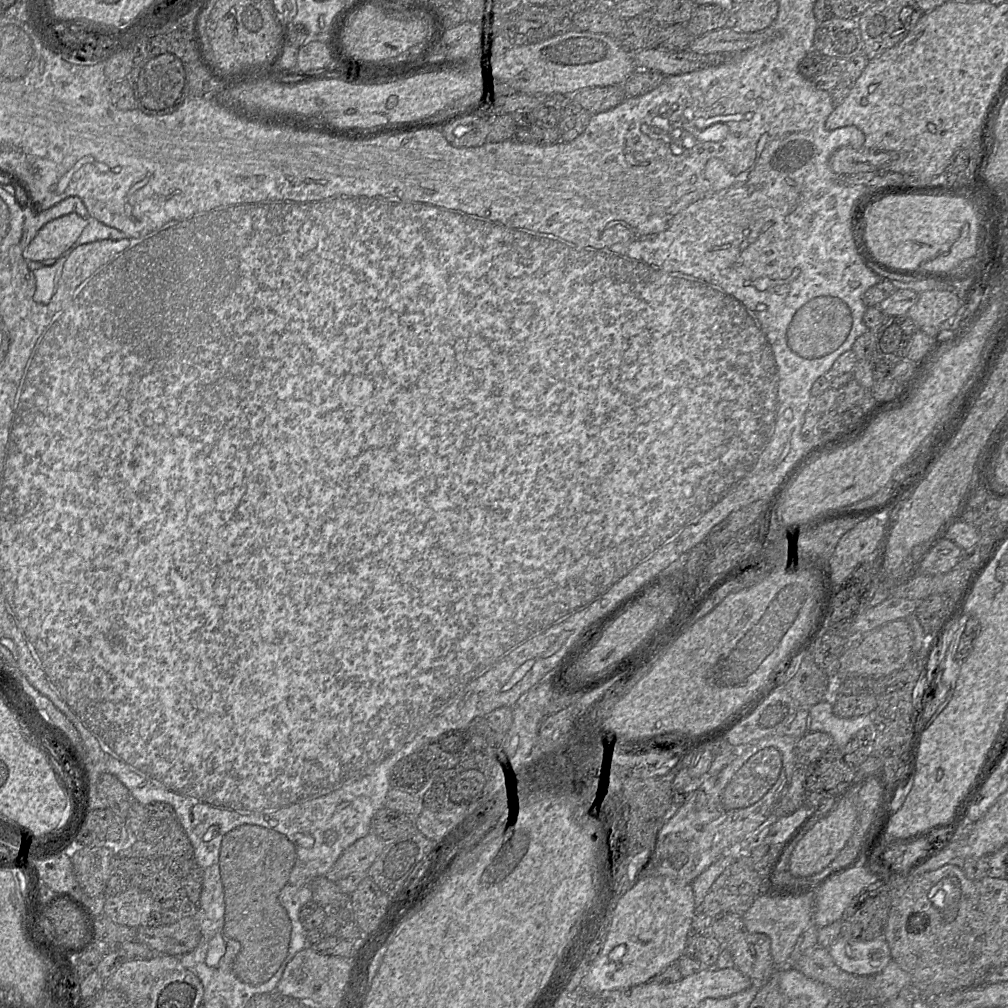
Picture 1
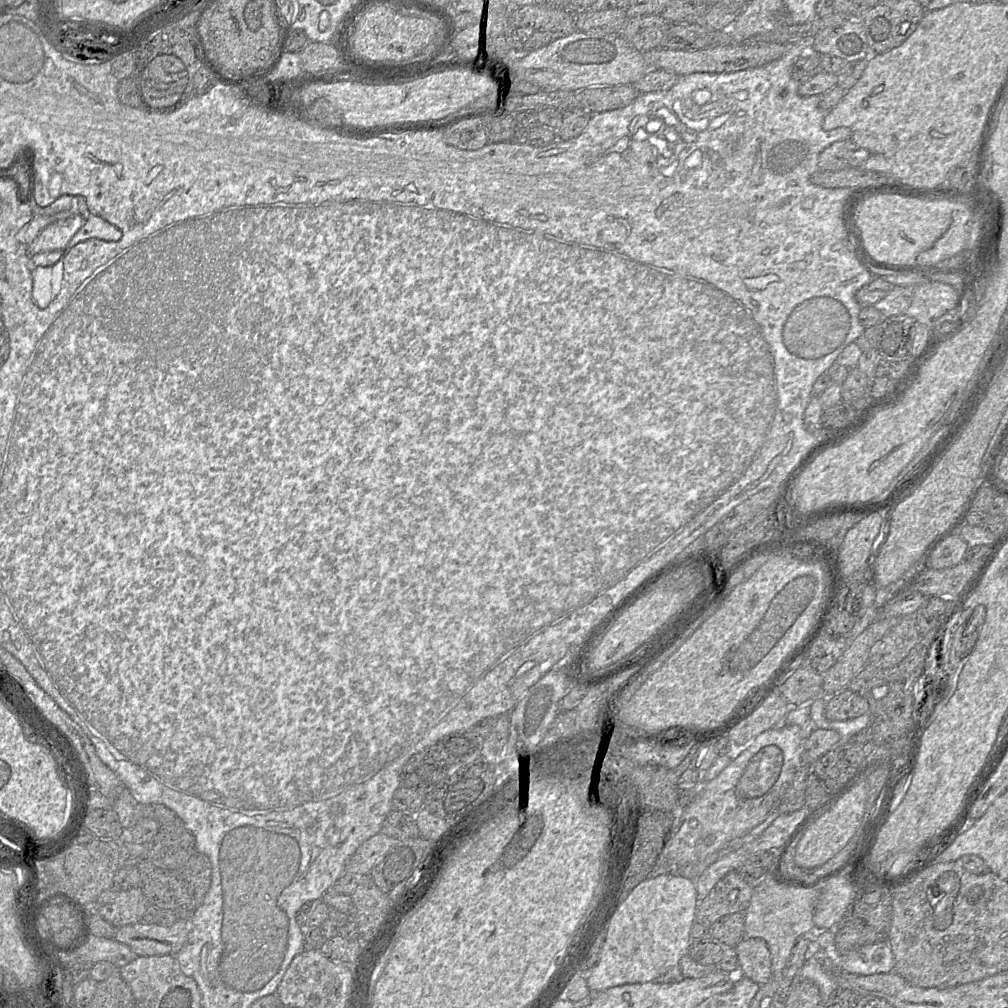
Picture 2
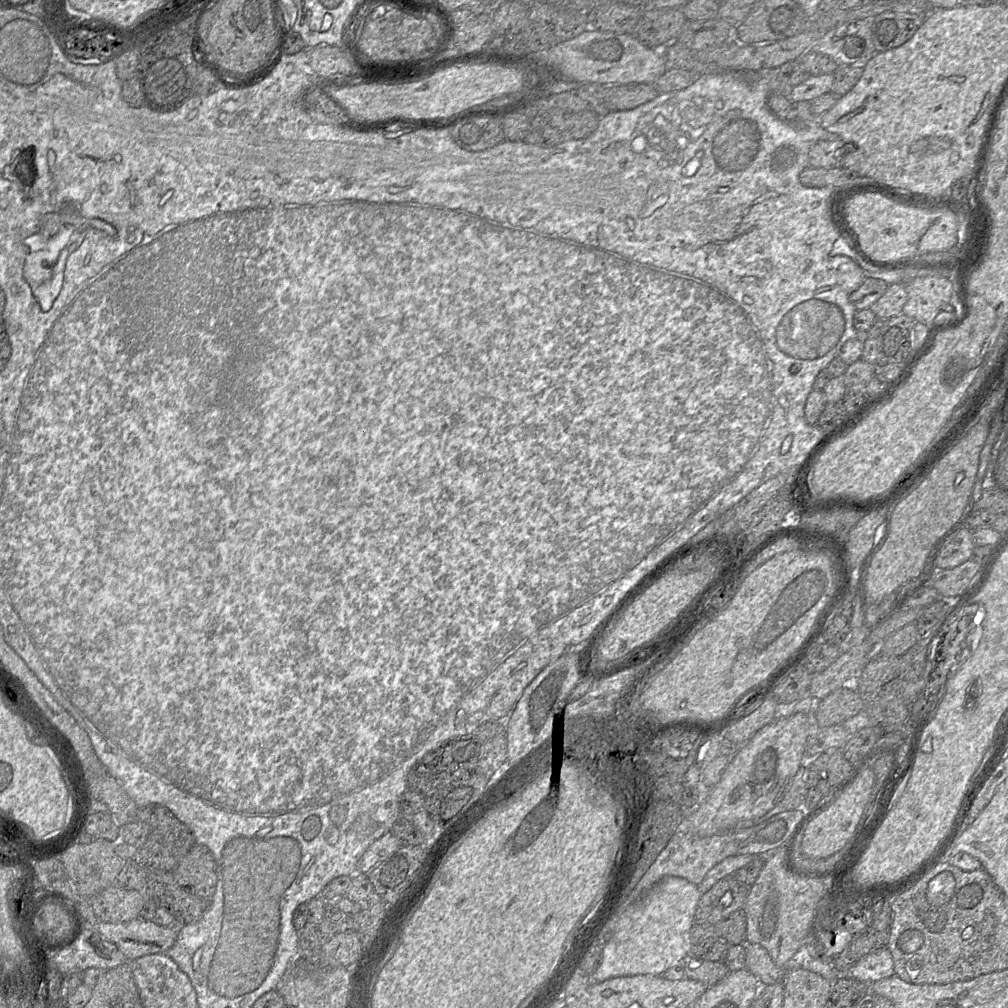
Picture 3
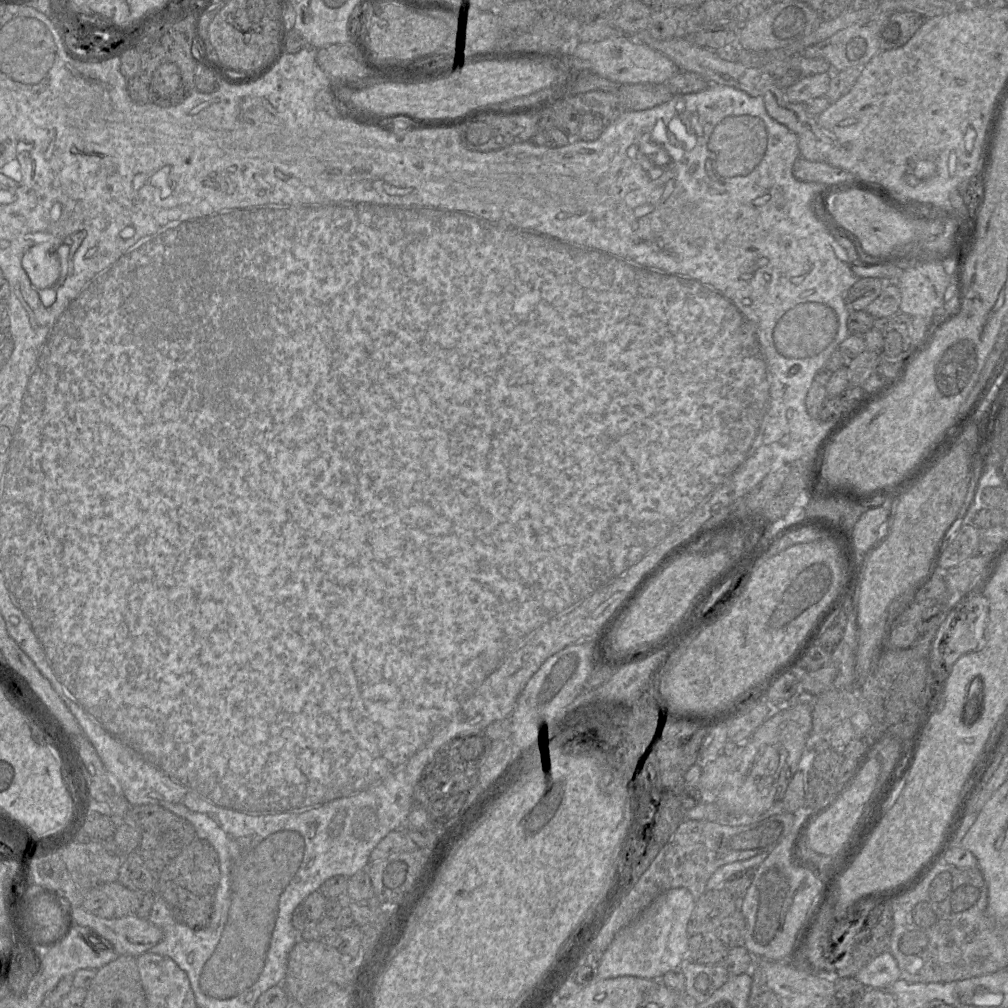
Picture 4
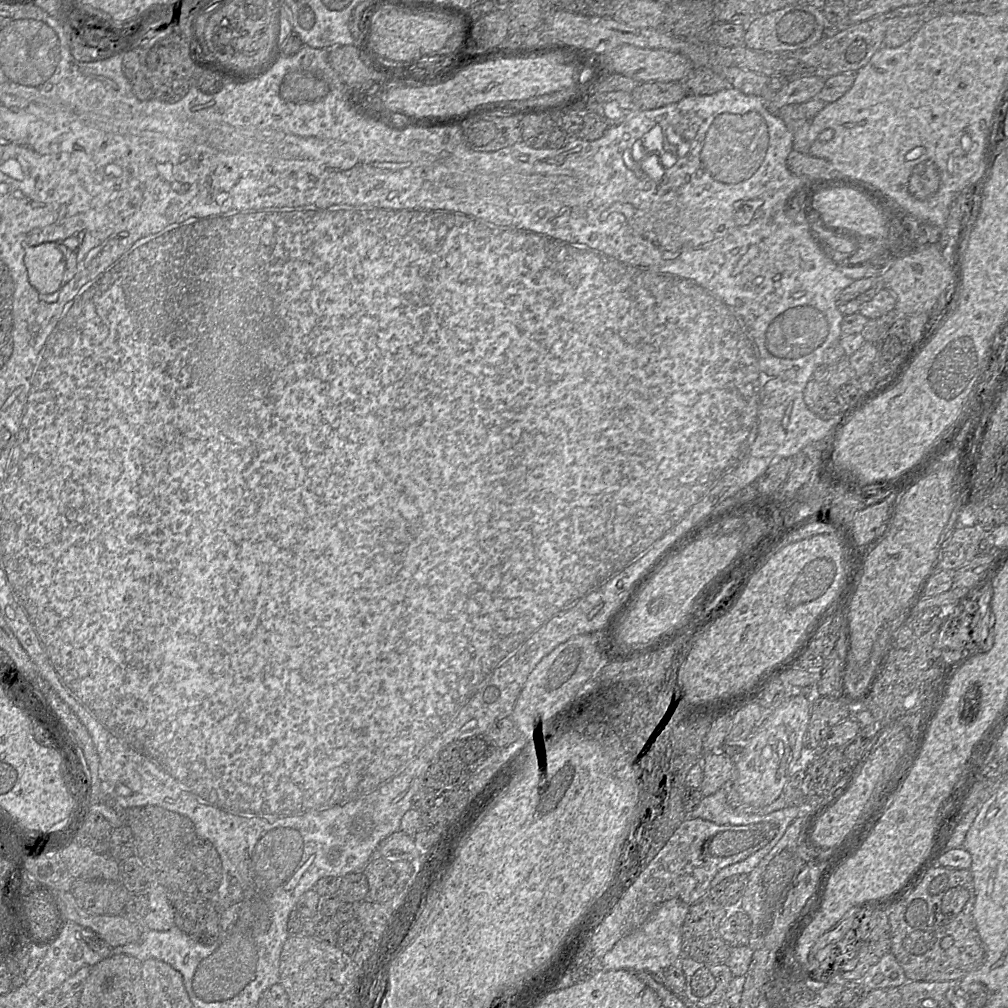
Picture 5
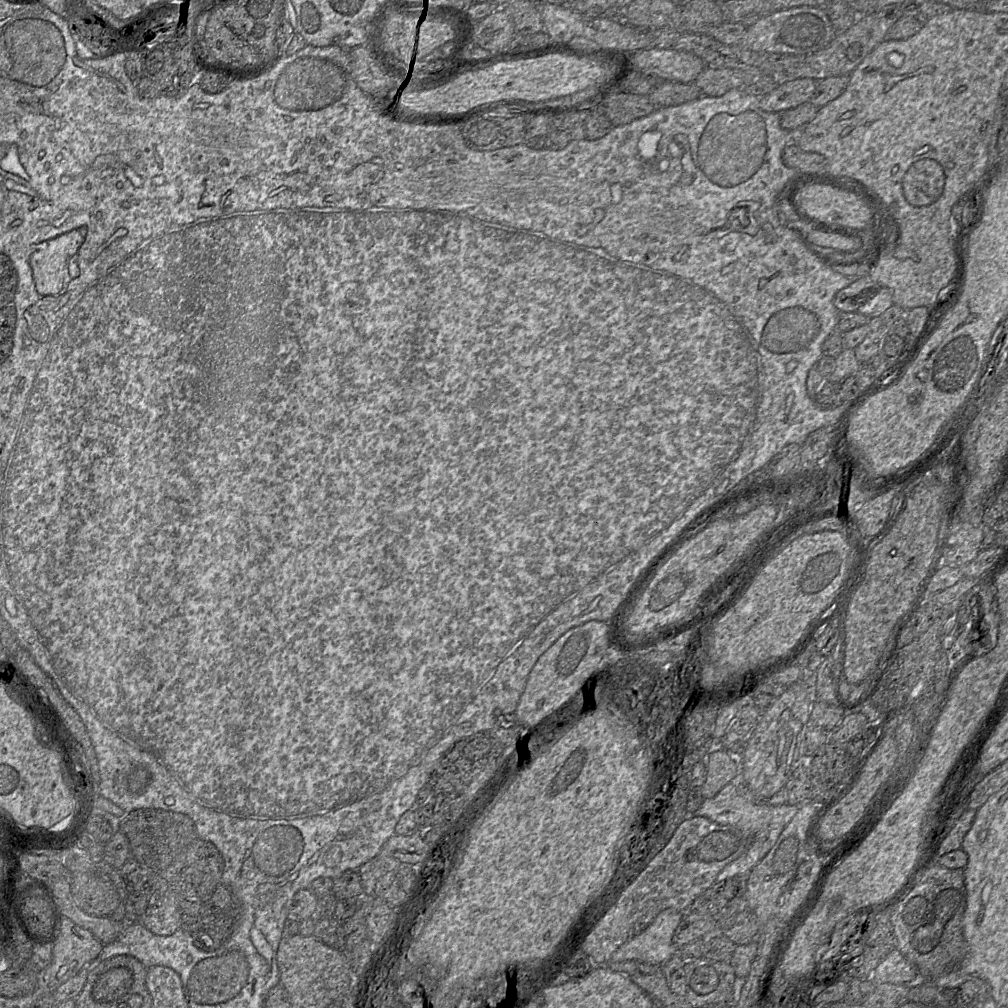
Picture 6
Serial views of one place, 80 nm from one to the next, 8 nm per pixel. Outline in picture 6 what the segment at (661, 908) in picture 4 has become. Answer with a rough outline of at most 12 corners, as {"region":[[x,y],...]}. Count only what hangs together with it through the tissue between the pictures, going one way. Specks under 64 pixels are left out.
{"region":[[661,911],[610,961],[663,965],[677,953],[673,934],[683,912]]}

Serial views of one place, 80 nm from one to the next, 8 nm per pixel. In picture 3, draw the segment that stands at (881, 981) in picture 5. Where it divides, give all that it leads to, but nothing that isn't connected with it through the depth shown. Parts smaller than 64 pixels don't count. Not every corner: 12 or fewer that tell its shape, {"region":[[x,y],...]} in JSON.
{"region":[[884,947],[863,956],[840,976],[871,984],[894,974]]}

